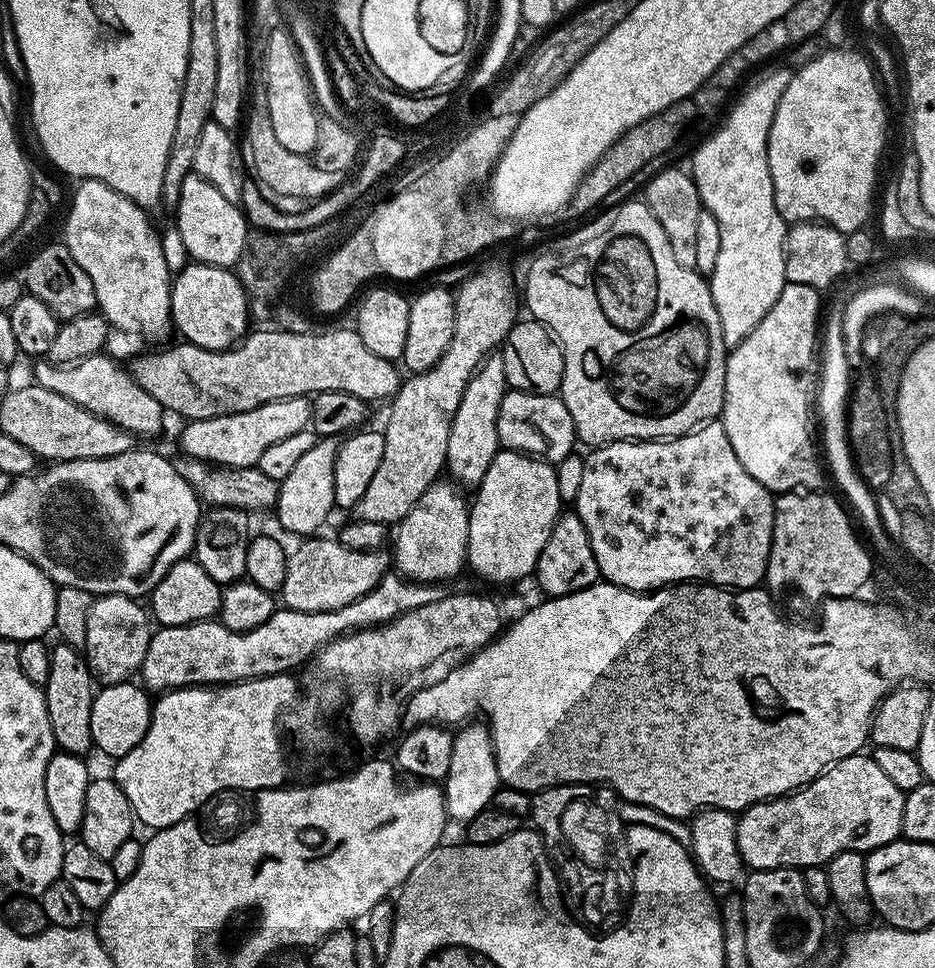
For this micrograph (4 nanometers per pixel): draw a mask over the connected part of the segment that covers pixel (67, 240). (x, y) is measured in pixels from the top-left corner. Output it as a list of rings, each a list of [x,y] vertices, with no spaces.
[[[80,180],[72,196],[72,209],[64,224],[62,243],[74,254],[74,262],[90,274],[94,282],[94,294],[98,311],[113,329],[121,328],[132,336],[164,336],[173,331],[172,323],[172,277],[168,272],[168,260],[164,248],[148,221],[149,213],[137,206],[130,198],[118,194],[101,180]]]

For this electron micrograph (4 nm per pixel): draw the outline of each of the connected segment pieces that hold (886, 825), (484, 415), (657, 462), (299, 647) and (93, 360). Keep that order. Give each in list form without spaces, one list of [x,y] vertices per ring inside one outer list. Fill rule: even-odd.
[[[871,755],[848,756],[836,764],[831,764],[823,774],[814,777],[804,787],[789,792],[787,796],[763,800],[739,813],[736,822],[738,850],[745,865],[752,870],[819,868],[827,865],[830,858],[846,850],[867,854],[875,848],[901,839],[905,795],[902,790],[898,790],[898,786],[894,786],[894,782],[890,782],[890,777],[878,767],[878,762],[874,762]]]
[[[493,354],[476,369],[462,394],[462,402],[458,402],[446,446],[446,472],[453,476],[449,477],[457,485],[465,489],[472,490],[480,485],[482,478],[486,478],[486,470],[490,470],[490,462],[494,462],[497,452],[501,451],[498,406],[502,406],[502,398],[507,391],[509,386],[503,355]]]
[[[709,422],[687,432],[684,436],[673,436],[663,440],[613,440],[610,444],[597,447],[584,460],[584,469],[580,472],[580,489],[576,492],[574,511],[582,518],[586,534],[590,538],[590,550],[594,550],[594,562],[598,562],[601,577],[607,583],[625,588],[631,592],[647,594],[658,588],[666,588],[685,582],[703,582],[714,584],[729,590],[755,588],[768,575],[768,559],[772,545],[772,531],[776,517],[776,502],[773,493],[769,492],[758,478],[746,474],[746,466],[738,462],[730,438],[726,438],[723,423]]]
[[[389,570],[370,594],[333,612],[303,612],[281,607],[269,620],[262,622],[262,626],[245,632],[230,630],[216,618],[173,628],[160,626],[153,631],[138,676],[143,687],[156,694],[171,692],[173,688],[237,684],[263,676],[282,676],[296,670],[292,668],[306,663],[311,656],[313,659],[320,649],[340,636],[389,624],[394,618],[418,610],[418,606],[438,602],[438,598],[445,595],[443,587],[420,584]]]
[[[108,354],[91,356],[76,364],[61,366],[51,362],[40,362],[36,368],[35,383],[46,390],[60,394],[70,402],[84,407],[90,414],[98,415],[108,423],[131,432],[136,438],[156,436],[164,428],[166,410],[132,377],[127,367],[119,368]]]

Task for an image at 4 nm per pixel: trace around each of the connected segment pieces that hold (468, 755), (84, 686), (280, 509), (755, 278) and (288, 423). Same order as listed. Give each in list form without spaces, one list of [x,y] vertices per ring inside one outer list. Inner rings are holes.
[[[480,722],[465,723],[452,737],[450,770],[442,781],[444,810],[449,821],[467,822],[474,818],[474,814],[478,814],[495,801],[496,792],[502,787],[492,745],[492,733],[483,723],[476,723]]]
[[[63,642],[57,645],[52,648],[50,678],[42,686],[46,698],[46,714],[50,718],[50,730],[54,734],[54,742],[59,751],[87,757],[88,751],[93,751],[94,748],[90,734],[94,677],[88,669],[85,654],[81,649],[72,648]]]
[[[332,438],[317,439],[315,446],[305,454],[298,463],[286,474],[284,480],[279,481],[280,493],[276,499],[274,515],[280,519],[280,524],[288,532],[300,536],[296,538],[308,538],[316,532],[328,520],[328,515],[334,512],[336,508],[336,499],[334,498],[334,458],[336,457],[337,441]]]
[[[776,68],[769,76],[764,76],[753,88],[744,92],[744,97],[731,105],[732,113],[724,120],[724,125],[709,140],[704,140],[696,148],[692,156],[690,175],[700,195],[703,211],[714,214],[718,226],[722,230],[722,250],[718,254],[718,262],[710,277],[710,287],[714,306],[718,310],[718,318],[722,322],[722,338],[729,350],[736,347],[766,318],[770,306],[778,302],[778,294],[782,294],[786,283],[784,278],[784,238],[786,221],[778,214],[778,206],[774,202],[774,186],[770,178],[768,165],[768,131],[774,122],[774,114],[778,110],[778,102],[792,80],[789,69]]]
[[[303,396],[282,398],[278,402],[254,406],[254,410],[246,410],[242,414],[189,420],[180,432],[181,453],[211,464],[251,468],[259,465],[262,450],[274,446],[274,442],[282,442],[282,438],[290,438],[290,434],[298,434],[302,429],[309,427],[311,422],[312,405]]]

